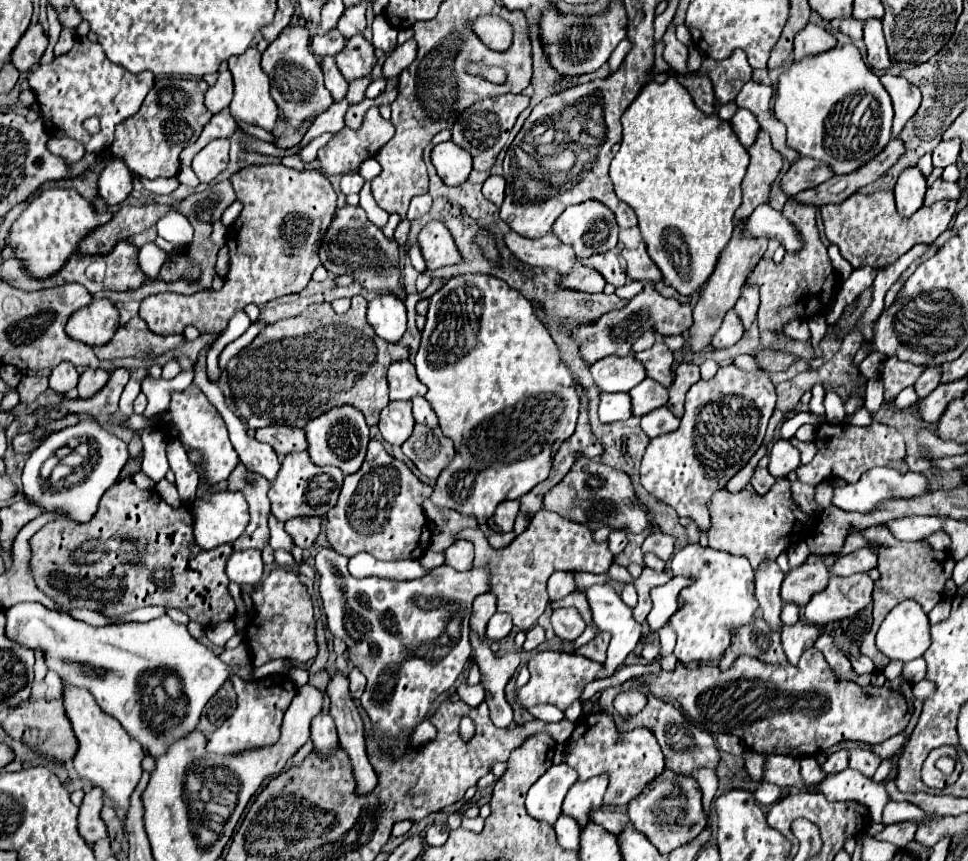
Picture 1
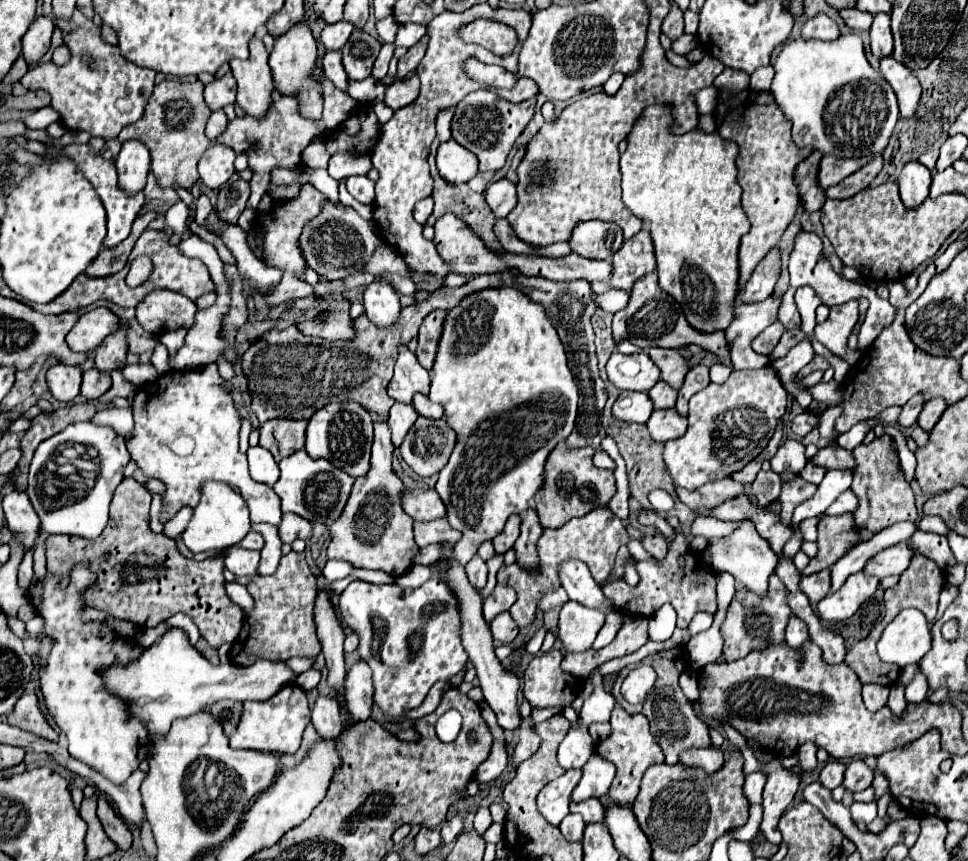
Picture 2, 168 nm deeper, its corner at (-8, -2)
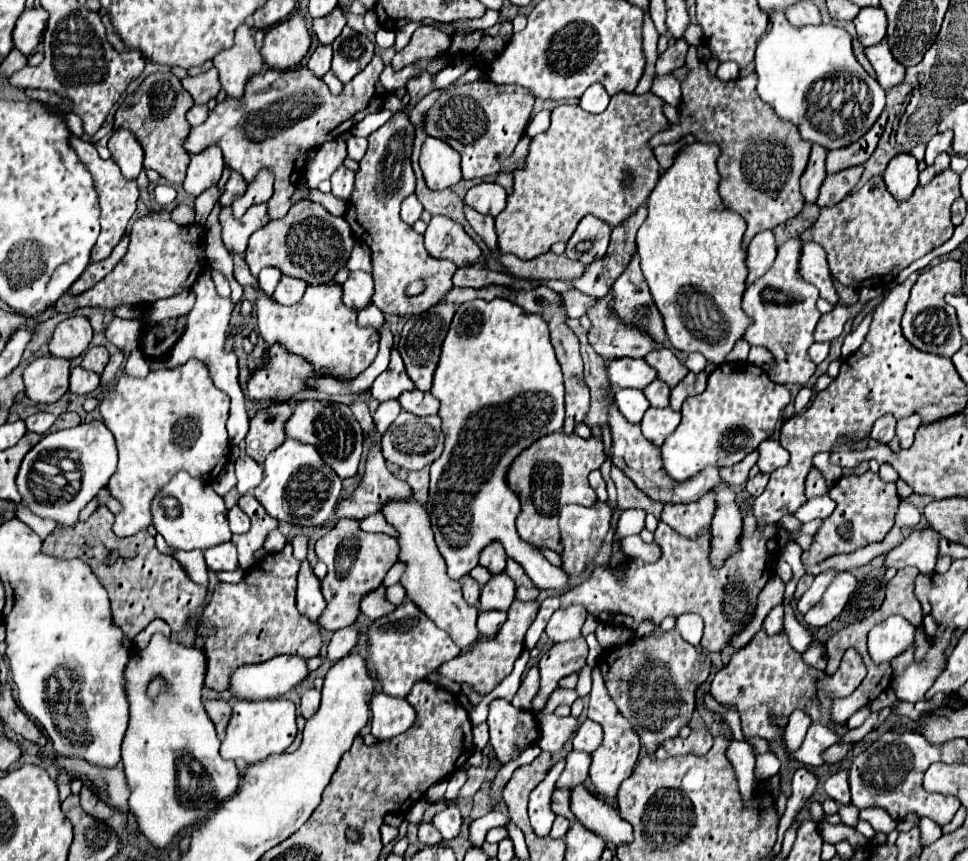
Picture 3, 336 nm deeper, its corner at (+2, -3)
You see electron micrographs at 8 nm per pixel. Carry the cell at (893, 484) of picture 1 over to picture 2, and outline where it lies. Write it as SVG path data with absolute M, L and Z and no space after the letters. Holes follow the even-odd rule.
M846 489L842 495L838 495L838 499L824 511L824 515L844 515L844 513L852 513L858 507L858 499L852 493L852 489Z

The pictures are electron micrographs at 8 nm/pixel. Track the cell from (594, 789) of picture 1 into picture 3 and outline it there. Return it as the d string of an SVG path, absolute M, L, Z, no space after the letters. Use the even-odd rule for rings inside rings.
M572 750L566 756L566 768L556 782L556 788L572 790L574 786L584 784L590 778L590 764L592 764L592 756L588 752Z

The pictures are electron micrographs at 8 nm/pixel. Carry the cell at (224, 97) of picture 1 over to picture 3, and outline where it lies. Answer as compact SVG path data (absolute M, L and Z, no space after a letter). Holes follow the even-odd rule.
M210 68L208 72L202 72L198 76L184 78L182 86L186 86L186 90L192 94L196 104L208 104L212 98L218 96L218 92L222 88L216 68Z

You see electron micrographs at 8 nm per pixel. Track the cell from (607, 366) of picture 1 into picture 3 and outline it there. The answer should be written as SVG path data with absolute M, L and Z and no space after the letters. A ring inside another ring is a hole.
M614 358L606 366L608 380L614 388L644 388L656 378L656 370L640 358Z

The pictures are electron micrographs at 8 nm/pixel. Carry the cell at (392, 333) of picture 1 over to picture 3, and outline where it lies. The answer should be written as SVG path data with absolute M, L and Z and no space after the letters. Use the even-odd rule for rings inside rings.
M350 272L350 278L342 284L344 302L354 310L364 310L372 304L374 280L366 272Z

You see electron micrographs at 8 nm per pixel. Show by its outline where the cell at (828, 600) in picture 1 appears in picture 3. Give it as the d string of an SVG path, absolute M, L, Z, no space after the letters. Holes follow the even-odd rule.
M842 572L838 574L832 584L828 586L828 590L824 592L824 598L804 614L804 620L808 626L826 626L830 620L834 620L846 606L850 594L856 588L856 578L850 572Z

